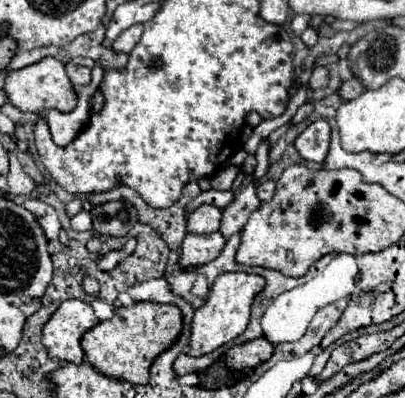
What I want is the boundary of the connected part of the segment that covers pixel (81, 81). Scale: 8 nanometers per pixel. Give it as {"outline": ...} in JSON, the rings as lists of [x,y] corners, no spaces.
{"outline":[[[72,61],[66,63],[66,75],[70,79],[70,83],[78,89],[78,87],[84,87],[90,83],[90,69],[88,67],[80,67]]]}

